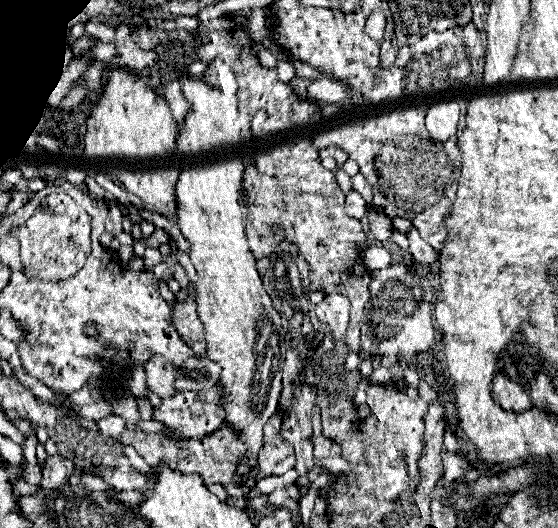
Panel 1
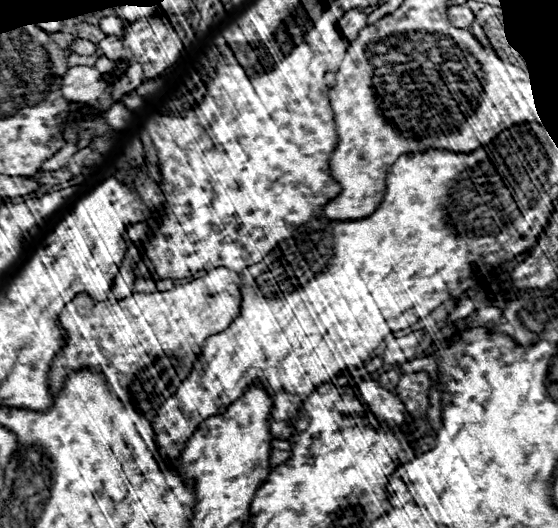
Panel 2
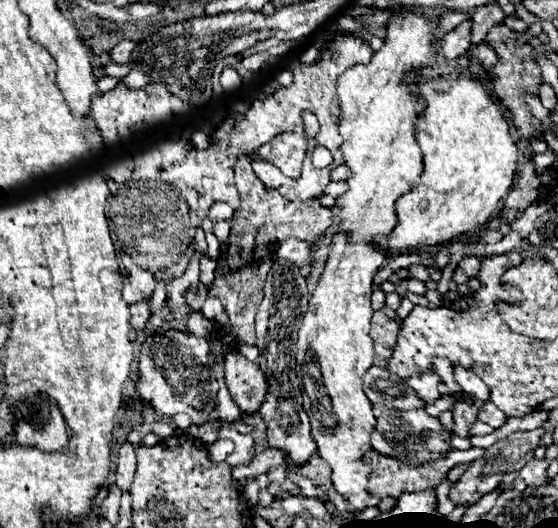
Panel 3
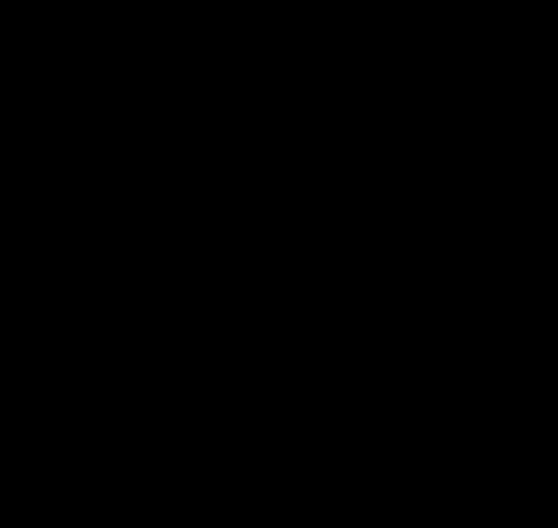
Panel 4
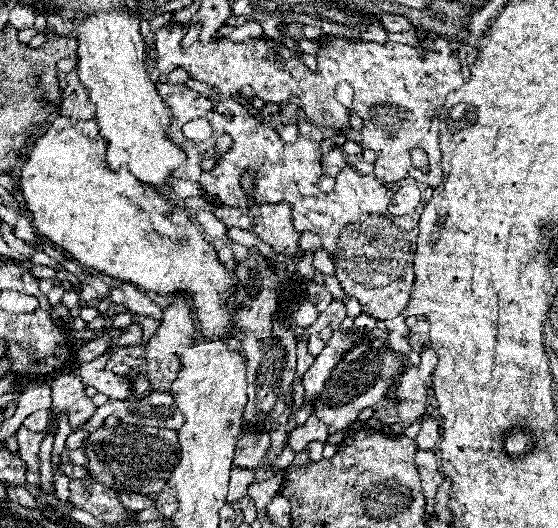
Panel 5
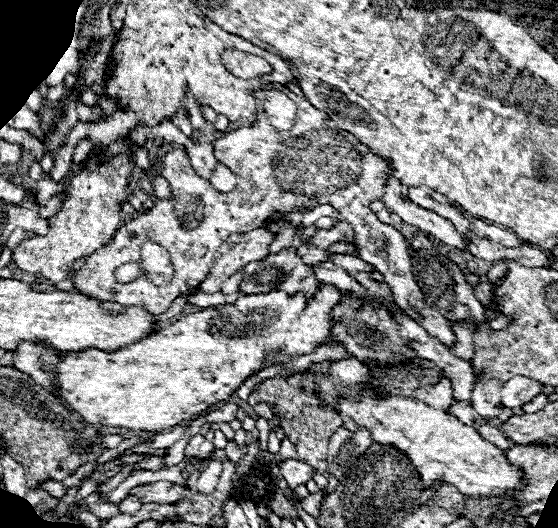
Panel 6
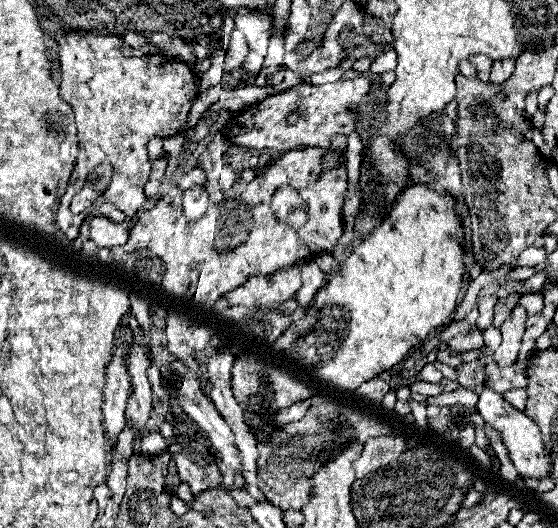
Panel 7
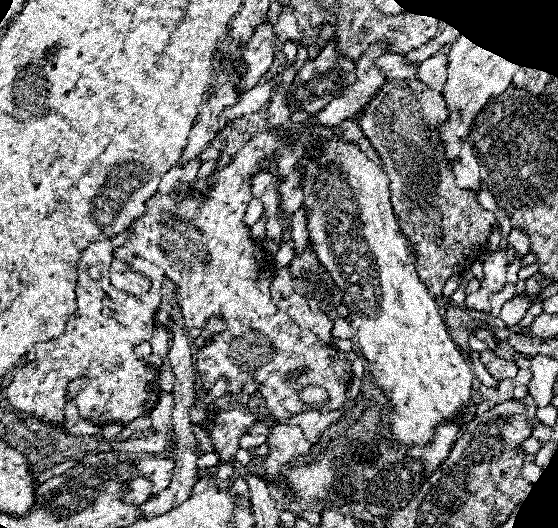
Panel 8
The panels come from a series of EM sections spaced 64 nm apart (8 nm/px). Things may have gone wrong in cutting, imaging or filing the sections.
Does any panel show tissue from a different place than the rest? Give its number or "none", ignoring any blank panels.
2

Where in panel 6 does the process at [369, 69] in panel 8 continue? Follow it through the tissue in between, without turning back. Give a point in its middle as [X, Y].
[328, 164]

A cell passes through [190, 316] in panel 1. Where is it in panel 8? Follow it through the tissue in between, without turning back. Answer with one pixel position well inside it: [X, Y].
[443, 227]

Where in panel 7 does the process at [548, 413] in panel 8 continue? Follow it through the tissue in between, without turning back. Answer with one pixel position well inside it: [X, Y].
[534, 303]

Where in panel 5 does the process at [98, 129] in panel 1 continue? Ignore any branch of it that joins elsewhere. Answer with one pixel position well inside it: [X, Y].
[110, 223]

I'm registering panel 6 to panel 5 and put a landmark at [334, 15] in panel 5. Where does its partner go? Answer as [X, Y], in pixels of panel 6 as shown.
[86, 67]

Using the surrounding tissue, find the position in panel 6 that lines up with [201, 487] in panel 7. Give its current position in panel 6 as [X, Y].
[481, 327]

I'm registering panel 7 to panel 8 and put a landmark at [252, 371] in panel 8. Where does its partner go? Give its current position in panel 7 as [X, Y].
[245, 196]

